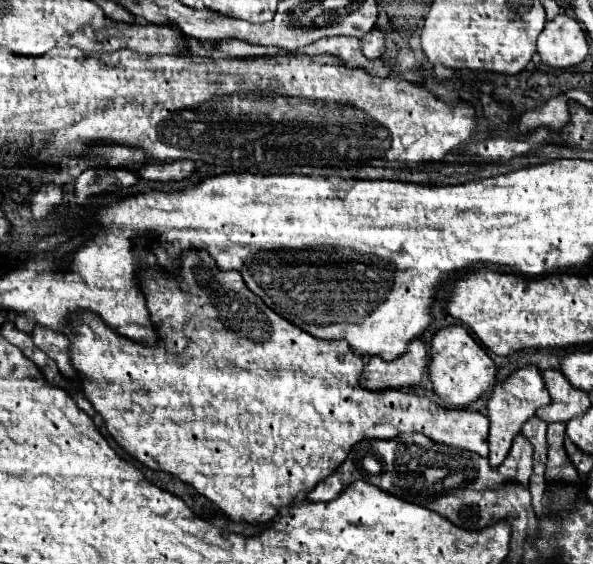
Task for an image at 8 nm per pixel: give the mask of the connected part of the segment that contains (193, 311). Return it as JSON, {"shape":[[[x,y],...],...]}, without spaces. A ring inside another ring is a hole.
{"shape":[[[136,238],[136,244],[138,244],[136,254],[140,258],[136,274],[140,278],[140,288],[144,290],[144,296],[146,296],[146,306],[148,306],[148,312],[152,318],[152,326],[156,326],[156,332],[160,334],[160,346],[140,346],[138,342],[128,342],[128,338],[122,338],[122,334],[116,334],[116,330],[110,330],[108,326],[104,326],[104,322],[100,322],[100,316],[92,314],[88,310],[82,310],[80,314],[72,314],[72,330],[70,330],[74,336],[72,344],[70,344],[70,364],[74,366],[74,370],[78,374],[78,382],[82,386],[84,396],[90,400],[94,410],[104,418],[106,430],[116,440],[116,444],[122,446],[132,458],[136,458],[150,470],[170,472],[176,478],[180,478],[182,482],[194,486],[198,494],[202,494],[210,502],[218,504],[234,522],[248,522],[248,524],[260,522],[262,524],[262,522],[272,520],[282,508],[286,508],[292,500],[296,500],[296,496],[306,494],[320,480],[330,476],[334,472],[334,468],[338,468],[344,462],[344,458],[348,456],[348,450],[364,438],[394,438],[394,436],[406,434],[406,432],[420,432],[420,434],[426,434],[428,438],[432,438],[434,442],[472,450],[484,458],[488,456],[488,418],[482,412],[464,410],[464,408],[448,410],[448,408],[442,408],[436,402],[428,400],[426,396],[424,398],[420,398],[420,396],[398,398],[396,394],[364,390],[356,380],[359,379],[364,369],[365,360],[352,352],[349,344],[346,344],[344,340],[336,340],[336,342],[318,340],[318,338],[302,332],[298,326],[290,324],[288,320],[280,318],[254,292],[248,290],[240,272],[220,270],[216,266],[216,262],[212,262],[210,254],[186,250],[184,254],[180,254],[182,264],[180,264],[178,272],[162,270],[160,266],[156,266],[156,256],[152,254],[152,250],[146,248],[150,240],[152,238]]]}

